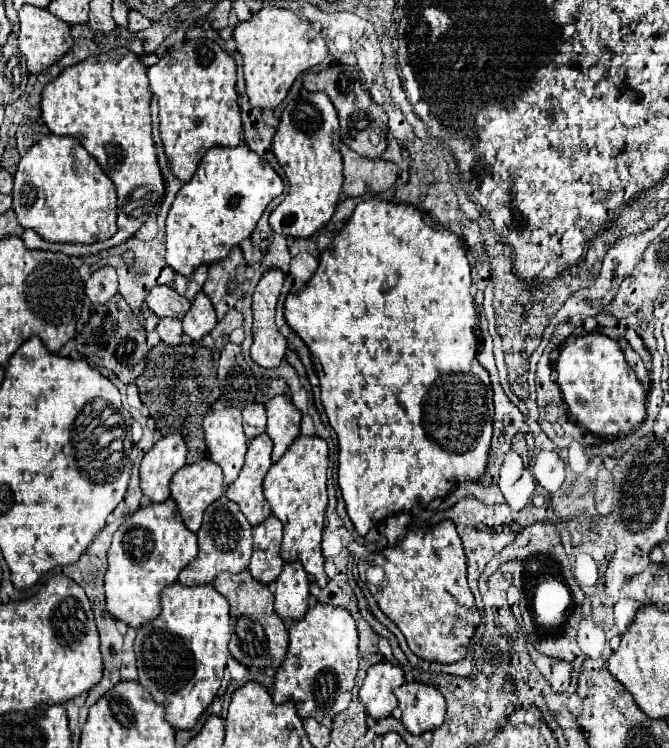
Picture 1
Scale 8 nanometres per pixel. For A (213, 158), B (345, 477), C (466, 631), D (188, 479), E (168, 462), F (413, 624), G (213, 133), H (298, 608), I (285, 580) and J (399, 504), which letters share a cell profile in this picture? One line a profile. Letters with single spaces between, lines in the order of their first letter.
A
B J
C F
D
E
G
H I

